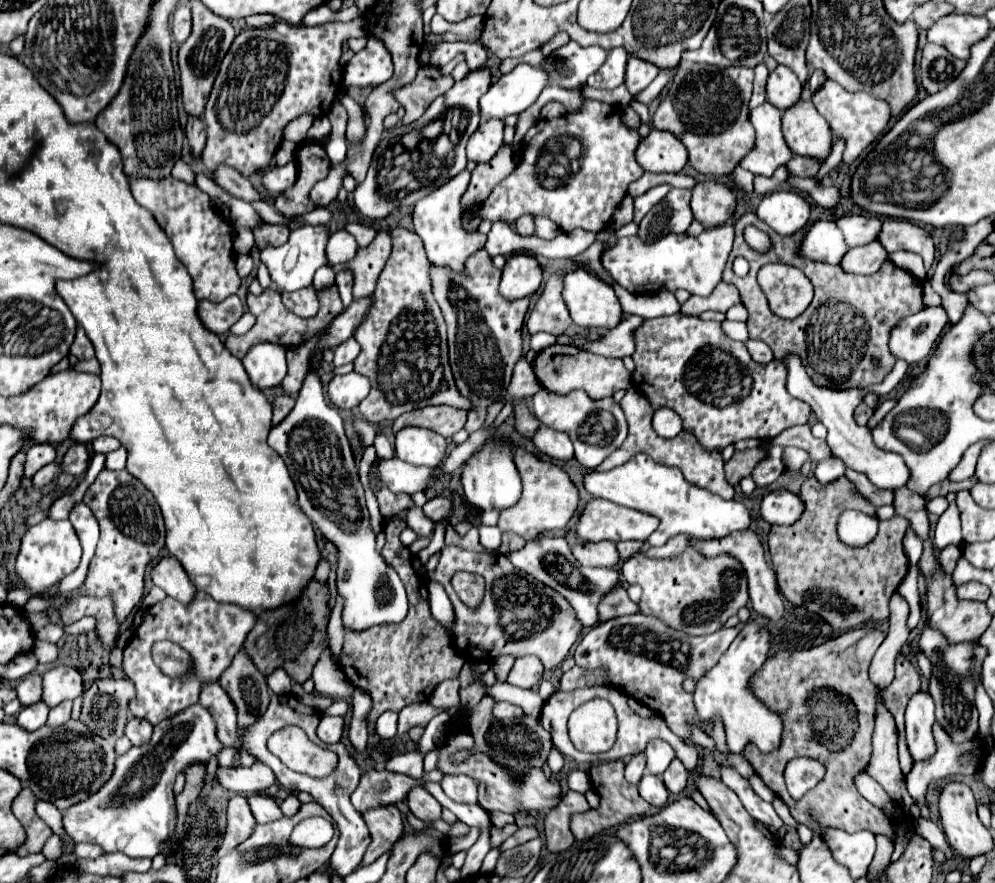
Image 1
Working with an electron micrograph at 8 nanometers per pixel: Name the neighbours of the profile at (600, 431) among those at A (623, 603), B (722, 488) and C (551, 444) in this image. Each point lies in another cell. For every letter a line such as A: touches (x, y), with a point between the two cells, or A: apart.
A: apart
B: touches (623, 440)
C: touches (563, 433)

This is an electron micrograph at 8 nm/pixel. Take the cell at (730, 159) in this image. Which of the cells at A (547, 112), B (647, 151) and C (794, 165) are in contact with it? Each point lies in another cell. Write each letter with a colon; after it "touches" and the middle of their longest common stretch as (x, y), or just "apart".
A: apart
B: touches (677, 139)
C: apart

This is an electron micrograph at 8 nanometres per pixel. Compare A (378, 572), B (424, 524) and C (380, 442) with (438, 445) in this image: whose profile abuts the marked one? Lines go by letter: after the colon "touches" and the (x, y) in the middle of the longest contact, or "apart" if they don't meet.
A: apart
B: apart
C: touches (394, 448)

